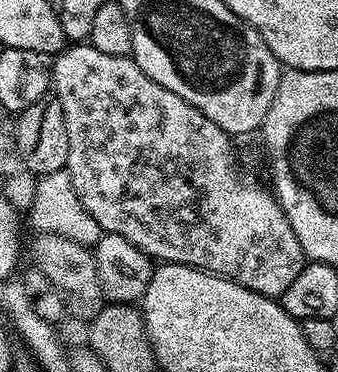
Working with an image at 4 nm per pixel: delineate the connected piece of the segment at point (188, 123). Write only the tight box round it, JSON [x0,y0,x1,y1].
[50,43,305,299]

